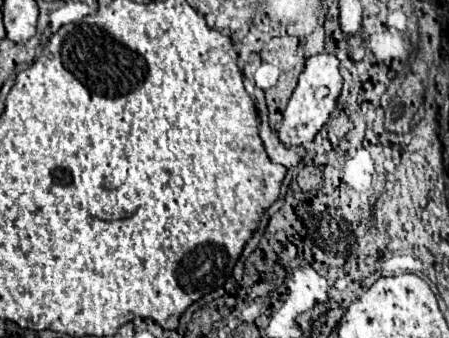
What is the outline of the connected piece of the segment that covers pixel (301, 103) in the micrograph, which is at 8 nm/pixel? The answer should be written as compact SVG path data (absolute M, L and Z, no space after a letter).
M314 54L310 58L306 58L304 70L298 78L298 86L294 88L282 120L282 126L278 130L278 138L284 146L290 146L286 142L286 136L294 136L294 146L302 146L306 142L312 142L312 138L316 136L316 132L326 124L330 112L336 108L336 98L340 94L342 88L342 76L338 72L338 58L332 54Z

